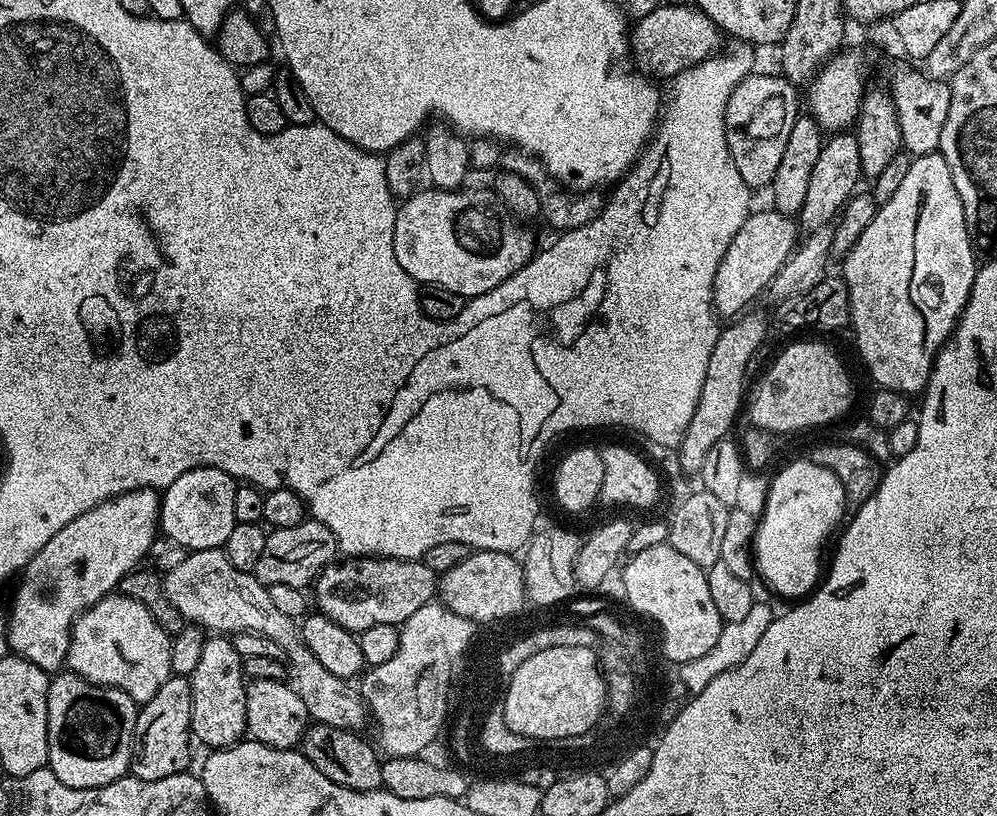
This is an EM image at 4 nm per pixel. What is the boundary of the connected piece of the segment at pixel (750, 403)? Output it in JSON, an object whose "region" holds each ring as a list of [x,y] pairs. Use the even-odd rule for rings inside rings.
{"region":[[[804,340],[801,344],[792,344],[788,349],[785,350],[784,353],[781,354],[780,357],[777,358],[776,361],[773,362],[772,365],[768,368],[768,373],[765,374],[764,377],[761,378],[760,381],[756,384],[756,389],[751,389],[750,395],[746,400],[746,416],[748,412],[748,416],[753,420],[755,427],[762,432],[775,432],[777,434],[785,434],[784,432],[800,432],[803,428],[816,428],[819,424],[828,424],[831,420],[836,420],[840,415],[843,414],[844,411],[848,408],[848,403],[852,400],[852,384],[848,381],[848,372],[844,369],[844,364],[839,360],[838,357],[835,356],[834,353],[831,352],[830,349],[827,348],[824,344],[815,344],[812,340]]]}

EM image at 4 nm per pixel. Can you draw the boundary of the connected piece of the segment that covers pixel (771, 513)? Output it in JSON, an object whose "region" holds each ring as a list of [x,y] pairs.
{"region":[[[804,458],[804,460],[792,460],[776,477],[772,480],[772,485],[768,488],[768,501],[764,504],[764,517],[761,515],[758,520],[758,527],[756,529],[756,539],[754,541],[754,564],[760,572],[764,575],[764,580],[777,592],[780,596],[796,596],[792,598],[804,598],[809,595],[817,587],[818,581],[822,576],[822,568],[820,572],[820,555],[824,552],[824,543],[828,540],[828,535],[836,528],[836,523],[840,519],[843,521],[846,516],[846,509],[844,507],[844,491],[842,490],[842,482],[838,482],[838,478],[830,470],[826,470],[826,466],[818,466],[812,459]]]}

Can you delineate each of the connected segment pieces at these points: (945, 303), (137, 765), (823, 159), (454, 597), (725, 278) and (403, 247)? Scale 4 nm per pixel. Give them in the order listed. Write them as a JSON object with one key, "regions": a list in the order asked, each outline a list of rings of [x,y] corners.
{"regions":[[[[938,150],[912,156],[906,179],[890,202],[877,207],[874,218],[843,257],[842,279],[848,287],[848,320],[856,331],[856,348],[872,375],[873,385],[903,392],[912,398],[923,393],[936,361],[936,353],[952,336],[956,321],[970,298],[978,256],[968,233],[962,198],[954,187],[954,174]]],[[[179,674],[169,676],[166,682],[162,682],[154,698],[139,705],[132,743],[131,775],[146,782],[158,782],[158,778],[170,778],[170,774],[178,774],[189,767],[188,747],[194,744],[190,722],[191,705],[190,679],[187,675]]],[[[848,130],[829,135],[810,174],[806,202],[802,202],[802,210],[798,214],[799,227],[808,234],[829,227],[843,213],[845,204],[852,199],[859,180],[862,180],[862,158],[858,158],[855,135]]],[[[471,551],[464,561],[439,577],[438,600],[477,626],[492,626],[495,620],[508,620],[526,607],[523,563],[510,552]]],[[[753,211],[746,222],[742,222],[742,230],[734,234],[734,242],[730,242],[730,250],[726,250],[718,266],[718,274],[712,287],[712,304],[721,317],[739,317],[747,309],[744,308],[747,304],[752,304],[759,298],[760,292],[762,296],[774,274],[782,270],[784,263],[797,248],[797,221],[781,212],[767,211]]],[[[433,186],[426,188],[425,192],[417,190],[405,199],[397,207],[396,217],[394,218],[394,254],[398,258],[398,266],[402,266],[402,270],[406,270],[406,274],[410,274],[410,278],[414,278],[417,285],[427,286],[429,284],[437,284],[446,290],[454,290],[454,294],[465,298],[481,296],[490,290],[494,290],[494,286],[502,286],[502,282],[506,282],[506,278],[510,278],[518,270],[522,270],[522,266],[526,266],[537,251],[538,245],[532,241],[531,230],[523,228],[520,225],[523,223],[519,219],[513,218],[507,211],[502,210],[500,199],[496,197],[495,191],[488,189],[487,192],[484,188],[470,188],[470,186],[461,187],[455,191],[448,191]]]]}

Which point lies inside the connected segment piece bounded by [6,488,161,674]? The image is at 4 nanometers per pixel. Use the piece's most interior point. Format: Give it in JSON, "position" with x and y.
{"position":[85,561]}

